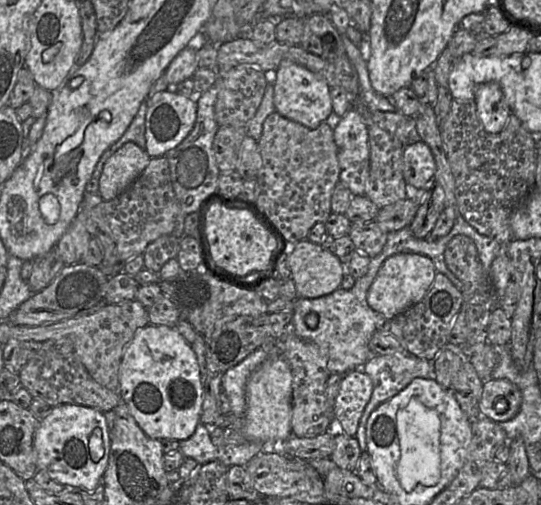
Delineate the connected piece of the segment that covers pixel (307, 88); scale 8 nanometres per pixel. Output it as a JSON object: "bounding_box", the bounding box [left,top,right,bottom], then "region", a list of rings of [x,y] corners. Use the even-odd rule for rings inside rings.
{"bounding_box":[272,59,332,129],"region":[[[287,59],[282,60],[272,74],[275,110],[283,117],[315,129],[332,113],[331,87],[321,76]]]}

